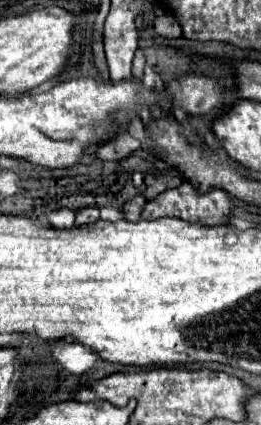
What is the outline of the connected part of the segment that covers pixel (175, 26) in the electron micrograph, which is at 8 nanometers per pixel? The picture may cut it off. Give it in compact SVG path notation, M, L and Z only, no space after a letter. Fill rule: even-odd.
M172 16L156 17L153 22L153 27L159 36L168 38L179 38L182 36L181 26Z

